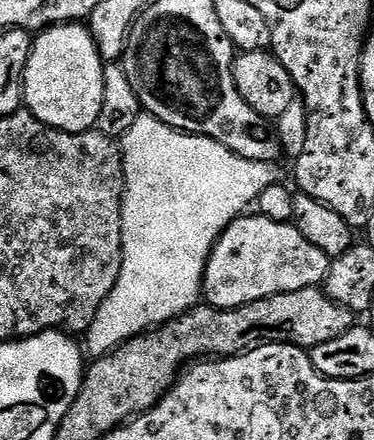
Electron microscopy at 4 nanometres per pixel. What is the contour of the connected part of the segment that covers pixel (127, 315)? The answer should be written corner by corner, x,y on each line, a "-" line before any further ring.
141,113
129,133
121,140
123,152
123,268
117,285
97,309
91,326
85,332
88,356
107,355
135,335
160,327
176,319
200,302
203,281
209,270
215,244
221,233
247,207
258,200
269,185
280,182
279,167
274,163
249,161
233,153
217,140
204,135
188,135
165,125
156,115

